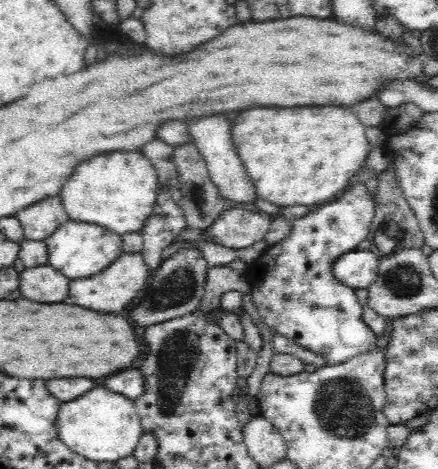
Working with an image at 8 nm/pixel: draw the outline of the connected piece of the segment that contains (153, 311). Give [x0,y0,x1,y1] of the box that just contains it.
[127,249,208,327]

